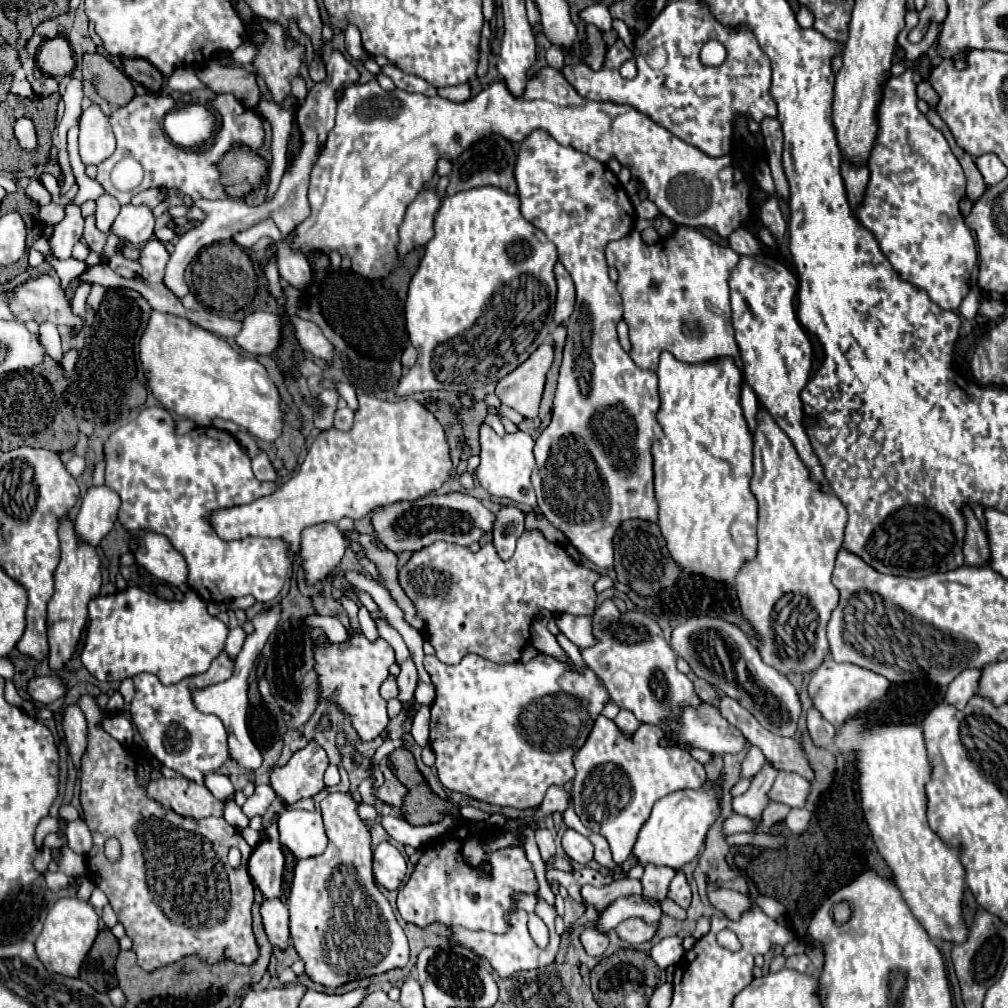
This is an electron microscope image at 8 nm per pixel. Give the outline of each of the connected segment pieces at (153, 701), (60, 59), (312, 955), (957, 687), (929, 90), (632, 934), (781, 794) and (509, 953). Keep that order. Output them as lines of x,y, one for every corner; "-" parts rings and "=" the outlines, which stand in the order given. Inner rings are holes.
224,650
216,660
212,660
210,668
204,674
188,676
176,684
164,686
154,674
136,674
134,688
136,696
130,704
130,718
132,724
142,734
148,750
156,760
160,760
164,766
176,770
188,780
194,780
202,784
202,778
208,772
216,772
226,760
228,760
228,746
226,746
226,730
218,716
214,714
202,714
192,704
192,690
212,686
218,682
224,682
232,676
234,660
=
66,38
46,40
38,52
38,66
50,76
66,76
74,68
74,58
=
332,792
322,800
320,808
328,836
328,848
324,850
324,854
298,860
296,864
288,896
290,938
300,960
306,966
304,974
316,984
322,984
326,988
338,988
352,980
362,980
366,976
376,976
406,966
410,950
406,934
400,928
386,896
374,882
370,830
356,814
356,800
348,792
=
964,670
960,672
948,686
944,702
956,708
964,708
966,702
976,694
976,684
980,678
980,670
=
922,80
922,82
918,84
916,94
918,94
918,98
926,100
930,106
934,106
934,104
938,102
938,94
936,94
936,92
934,92
934,88
930,86
930,82
926,82
926,80
=
630,918
630,920
620,922
620,924
616,926
618,936
620,936
622,940
630,942
630,944
640,944
640,942
650,940
650,938
656,934
656,928
658,928
658,924
648,926
648,924
644,924
642,920
638,920
638,918
=
778,772
768,798
770,802
782,802
790,808
800,808
806,802
806,796
810,792
810,782
804,780
796,772
=
538,898
538,904
536,904
536,910
534,910
534,912
536,912
544,922
548,922
550,942
548,942
548,946
546,946
544,950
534,944
534,940
532,940
532,936
530,936
530,932
528,932
528,926
526,926
526,924
528,924
528,914
526,914
524,910
518,910
516,914
510,916
512,930
510,930
508,934
504,934
504,936
492,934
492,932
474,932
474,930
466,930
466,928
450,928
450,932
452,932
454,940
458,940
460,944
472,948
472,950
478,952
482,958
490,960
492,968
494,968
500,976
508,978
508,976
512,976
514,972
520,972
520,970
532,970
532,968
546,966
546,964
550,964
550,962
556,958
556,954
558,954
560,936
558,936
556,930
554,930
554,916
556,916
556,912
554,912
542,898

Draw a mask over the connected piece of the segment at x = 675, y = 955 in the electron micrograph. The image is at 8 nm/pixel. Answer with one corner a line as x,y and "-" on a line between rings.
670,936
662,938
658,944
652,946
650,958
664,970
670,964
676,964
682,958
682,938
680,936

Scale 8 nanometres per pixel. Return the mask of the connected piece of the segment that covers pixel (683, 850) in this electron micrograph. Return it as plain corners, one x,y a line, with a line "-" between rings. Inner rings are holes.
706,784
700,790
678,790
662,800
658,800
652,808
650,818
638,832
638,840
632,848
632,854
638,858
638,864
656,864
656,866
672,866
680,870
692,858
696,858
710,824
718,812
716,788
708,788

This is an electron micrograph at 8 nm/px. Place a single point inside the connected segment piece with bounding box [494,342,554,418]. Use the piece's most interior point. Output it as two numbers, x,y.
522,389

